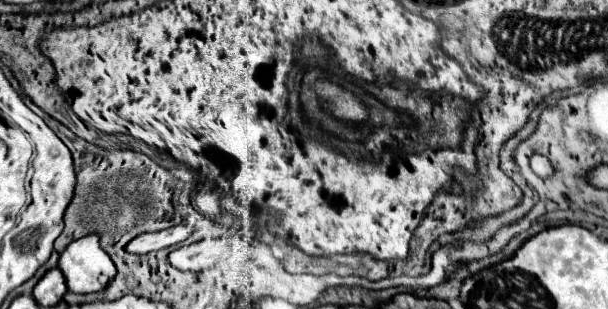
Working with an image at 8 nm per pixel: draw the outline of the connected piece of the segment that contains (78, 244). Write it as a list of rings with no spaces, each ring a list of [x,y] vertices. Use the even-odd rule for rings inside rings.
[[[86,235],[72,241],[62,253],[58,267],[72,293],[102,291],[116,277],[116,265],[100,247],[98,235]]]

